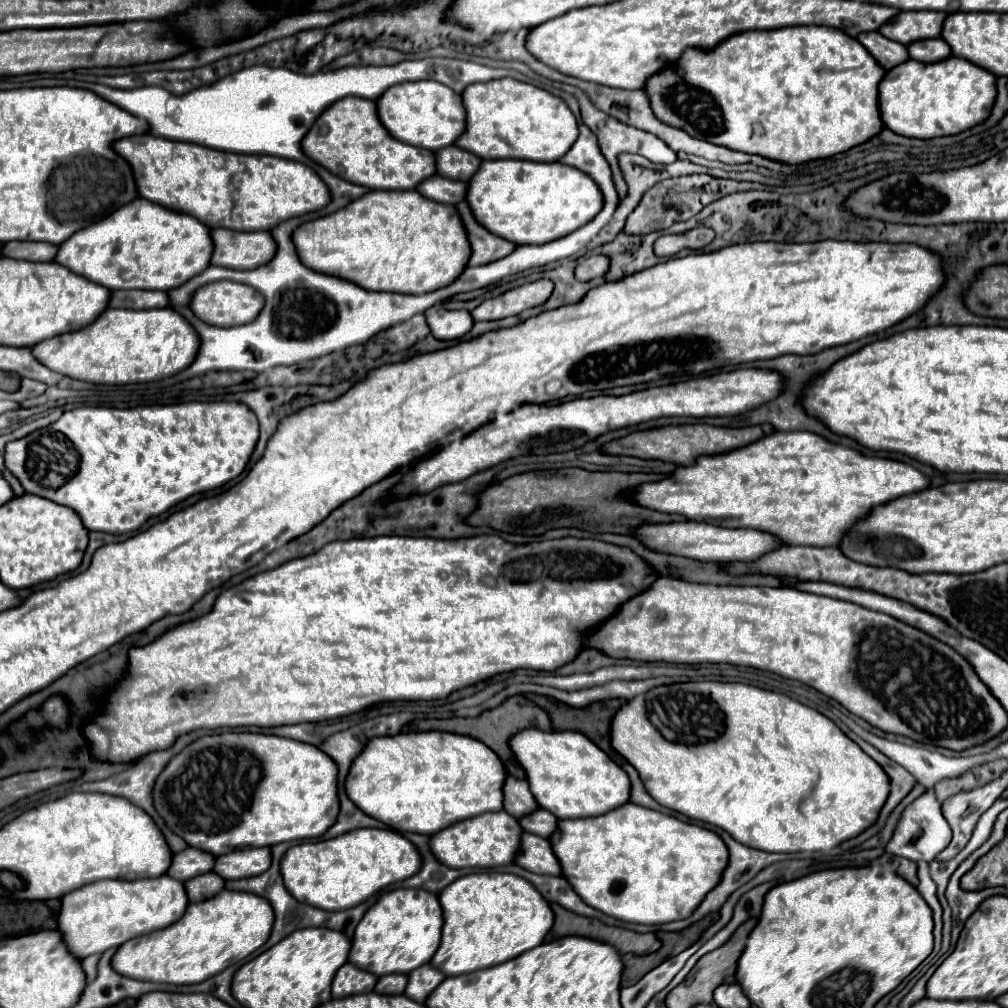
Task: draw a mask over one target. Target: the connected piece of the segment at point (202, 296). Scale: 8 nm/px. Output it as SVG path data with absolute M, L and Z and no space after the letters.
M222 280L196 290L192 310L206 324L236 326L252 322L264 308L264 296L252 286Z

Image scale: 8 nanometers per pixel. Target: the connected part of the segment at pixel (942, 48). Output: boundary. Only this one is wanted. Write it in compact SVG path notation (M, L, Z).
M942 38L916 40L916 42L910 42L906 48L908 48L910 58L920 60L920 62L938 62L952 54L950 46Z

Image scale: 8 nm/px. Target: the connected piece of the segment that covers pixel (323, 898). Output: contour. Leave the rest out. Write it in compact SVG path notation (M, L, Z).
M360 828L330 840L292 846L284 856L282 874L284 882L288 882L288 890L292 890L300 902L334 912L362 904L384 886L418 874L420 868L422 856L418 848L400 832Z

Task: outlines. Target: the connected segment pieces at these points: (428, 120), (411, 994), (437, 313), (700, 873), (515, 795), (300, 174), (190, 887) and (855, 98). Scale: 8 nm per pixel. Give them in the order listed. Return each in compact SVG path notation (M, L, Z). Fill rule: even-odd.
M436 80L404 82L402 86L392 86L392 90L386 90L384 98L376 100L376 104L382 124L394 138L406 144L424 144L424 148L432 152L444 148L442 144L452 146L466 130L466 110L462 96Z
M424 964L408 974L408 986L406 986L404 994L408 998L424 1004L426 998L432 994L432 990L436 990L444 978L446 976L440 970L436 970L430 964Z
M434 308L426 312L432 336L438 340L458 340L474 326L474 318L468 310L444 310Z
M632 802L596 818L560 820L550 842L560 858L560 866L564 866L564 878L586 904L608 916L636 924L666 924L688 918L706 894L720 884L728 866L728 848L720 836Z
M508 776L508 782L504 784L504 810L514 818L522 818L538 810L538 802L534 800L526 780Z
M152 134L122 138L116 142L116 152L128 158L134 168L142 198L192 214L210 228L272 230L280 222L322 210L332 202L324 180L310 166L296 160L220 152Z
M208 872L188 880L186 890L188 890L190 902L202 902L216 896L220 890L224 890L224 884L226 884L224 878L220 878L216 872Z
M792 26L792 28L750 30L750 32L732 34L726 40L718 42L718 46L714 46L710 50L690 48L680 58L680 62L652 74L646 82L644 92L650 100L654 116L660 122L674 126L674 128L680 128L680 130L688 132L692 138L700 138L700 140L706 140L706 142L712 142L712 144L718 144L718 146L724 146L730 150L742 148L742 152L768 156L772 160L780 160L786 164L798 164L798 162L828 158L828 156L834 156L838 152L846 152L852 146L866 142L868 138L876 136L882 130L882 120L880 120L880 112L878 112L878 82L882 80L884 72L886 70L882 70L882 66L868 54L868 50L864 50L864 46L860 46L860 42L856 38L850 38L848 34L844 34L844 30L828 28L828 26Z

